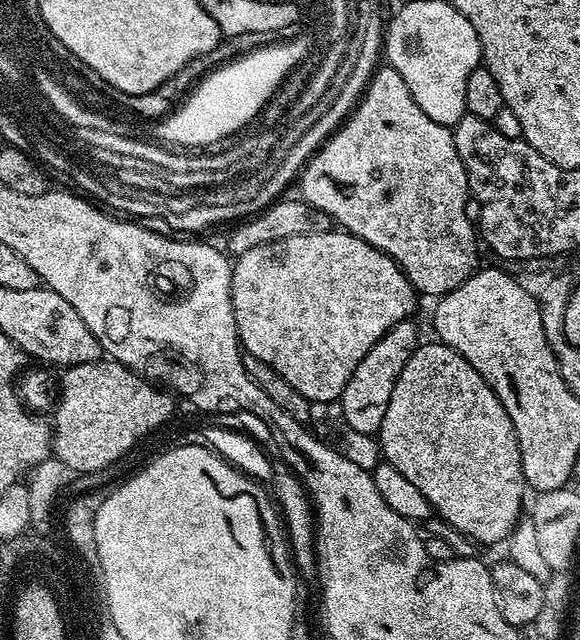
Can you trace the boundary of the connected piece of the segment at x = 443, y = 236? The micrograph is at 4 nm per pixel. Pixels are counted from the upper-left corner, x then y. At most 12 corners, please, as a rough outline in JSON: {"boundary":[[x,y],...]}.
{"boundary":[[382,66],[301,199],[441,298],[479,267],[453,131]]}

